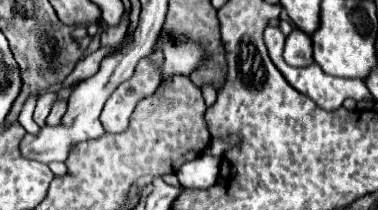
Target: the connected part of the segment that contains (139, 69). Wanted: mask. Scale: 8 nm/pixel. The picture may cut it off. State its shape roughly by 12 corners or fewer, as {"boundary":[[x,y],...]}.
{"boundary":[[162,54],[142,58],[102,110],[110,134],[124,132],[136,104],[158,88]]}

